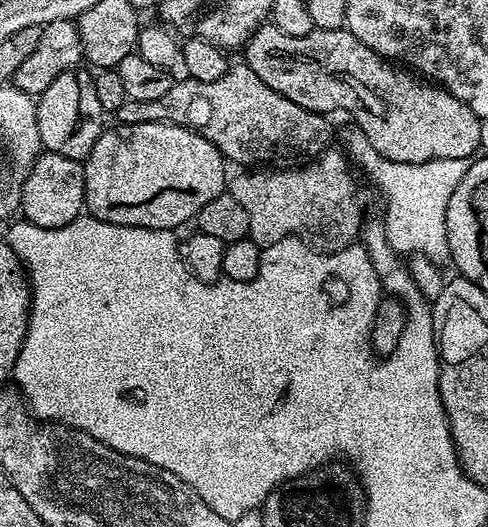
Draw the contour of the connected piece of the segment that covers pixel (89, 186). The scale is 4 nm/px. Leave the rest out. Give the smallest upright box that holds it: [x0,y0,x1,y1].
[82,120,225,230]

